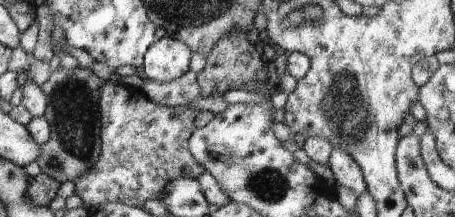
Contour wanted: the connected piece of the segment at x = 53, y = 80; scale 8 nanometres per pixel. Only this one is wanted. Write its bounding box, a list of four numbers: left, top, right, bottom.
[36,66,117,184]

